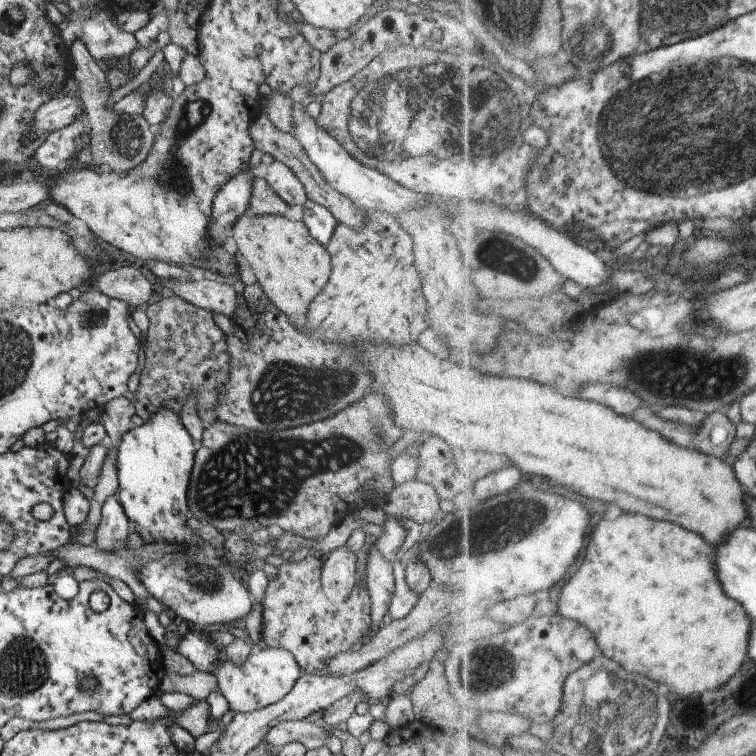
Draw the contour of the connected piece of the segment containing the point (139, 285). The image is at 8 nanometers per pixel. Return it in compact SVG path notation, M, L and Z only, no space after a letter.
M124 266L94 276L100 292L124 301L130 308L144 308L154 299L154 279L134 266Z

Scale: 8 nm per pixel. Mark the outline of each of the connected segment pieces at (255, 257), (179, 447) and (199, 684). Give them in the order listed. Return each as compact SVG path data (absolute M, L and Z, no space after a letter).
M250 208L232 225L230 238L232 248L240 250L240 254L246 258L268 300L279 308L296 328L304 329L307 326L309 304L318 296L331 275L331 256L323 244L314 240L304 221L291 221L278 215L255 216Z
M158 409L144 421L141 427L132 428L124 434L118 449L117 460L119 503L128 517L132 530L141 536L144 544L167 542L183 545L185 550L181 554L184 555L196 555L203 552L203 548L199 545L202 539L194 532L194 529L186 525L186 520L192 517L189 512L187 492L195 463L195 452L191 434L172 409Z
M199 670L190 675L165 673L159 690L163 693L182 693L191 696L196 702L206 700L212 692L222 693L215 674Z

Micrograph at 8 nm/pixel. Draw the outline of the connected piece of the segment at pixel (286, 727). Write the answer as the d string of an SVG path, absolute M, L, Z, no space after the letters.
M286 721L277 724L266 738L270 745L284 747L290 743L302 743L307 750L327 746L332 733L316 723L306 721Z

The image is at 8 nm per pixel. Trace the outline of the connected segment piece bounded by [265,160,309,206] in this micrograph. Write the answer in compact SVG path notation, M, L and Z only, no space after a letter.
M274 161L266 168L268 184L290 206L302 206L309 198L298 177L283 162Z

